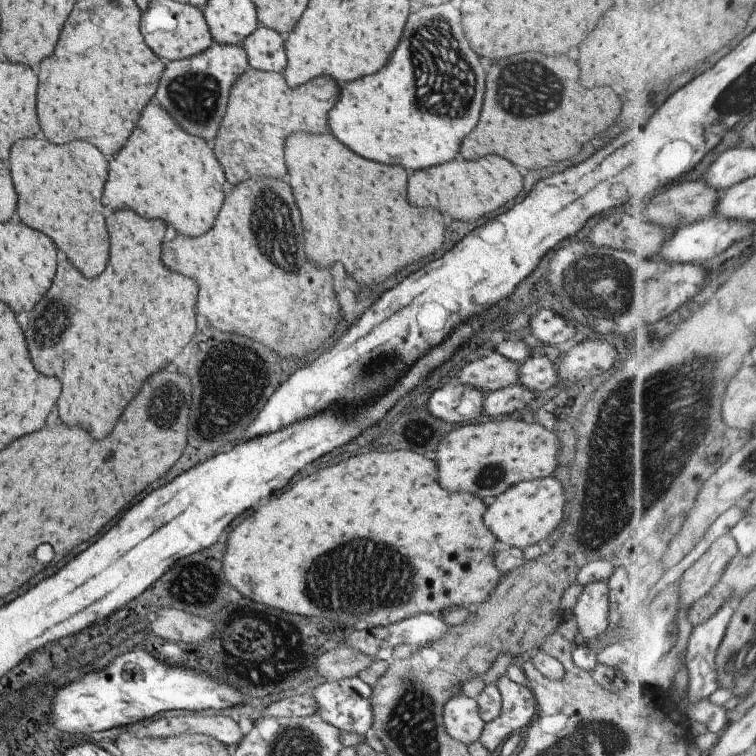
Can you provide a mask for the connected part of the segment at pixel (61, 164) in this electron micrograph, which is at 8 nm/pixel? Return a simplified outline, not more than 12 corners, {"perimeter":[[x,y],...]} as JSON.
{"perimeter":[[18,140],[22,222],[86,278],[110,250],[104,154],[84,140]]}

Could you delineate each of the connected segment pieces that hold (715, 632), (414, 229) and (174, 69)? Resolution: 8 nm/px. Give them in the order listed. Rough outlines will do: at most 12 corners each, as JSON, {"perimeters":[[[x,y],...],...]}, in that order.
{"perimeters":[[[740,598],[694,628],[687,666],[697,705],[721,688],[717,654]],[[288,136],[306,256],[384,282],[444,244],[406,172]],[[241,45],[167,62],[152,102],[190,136],[218,134]]]}

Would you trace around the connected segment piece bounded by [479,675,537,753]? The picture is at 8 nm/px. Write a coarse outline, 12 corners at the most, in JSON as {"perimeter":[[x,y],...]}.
{"perimeter":[[507,675],[495,682],[500,716],[485,723],[480,744],[493,752],[532,724],[529,686]]}

